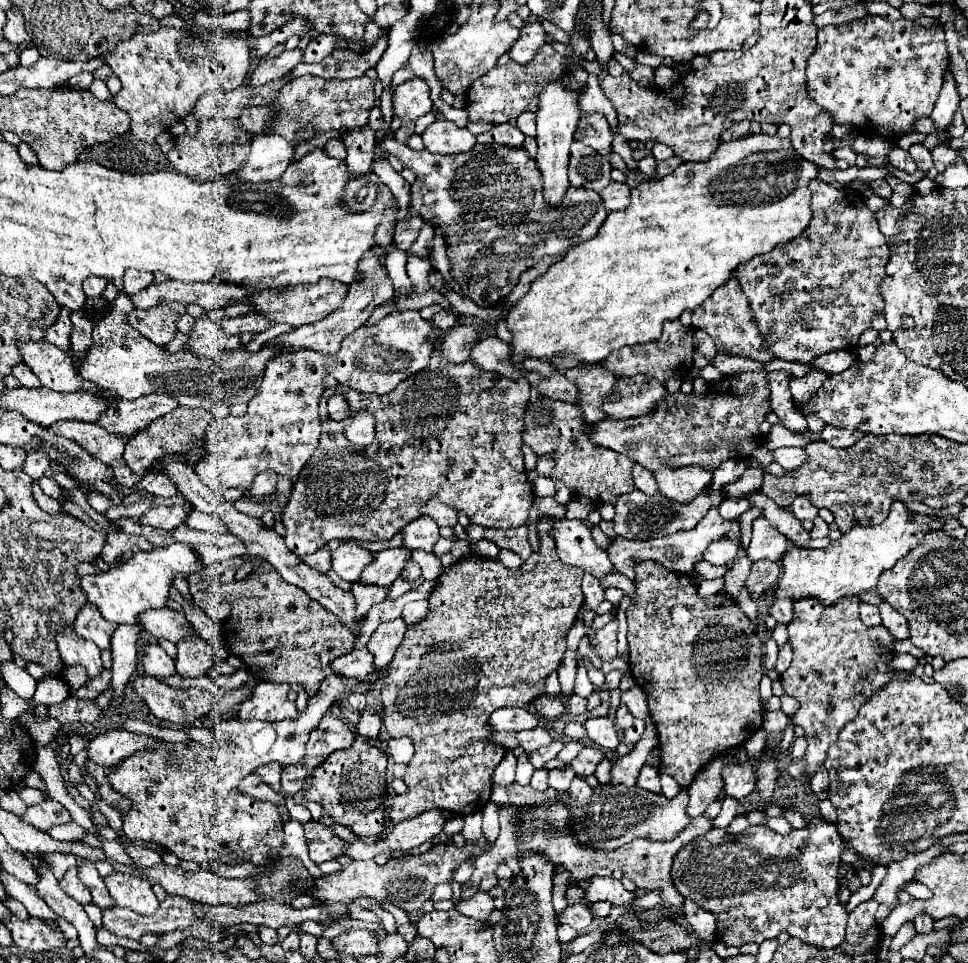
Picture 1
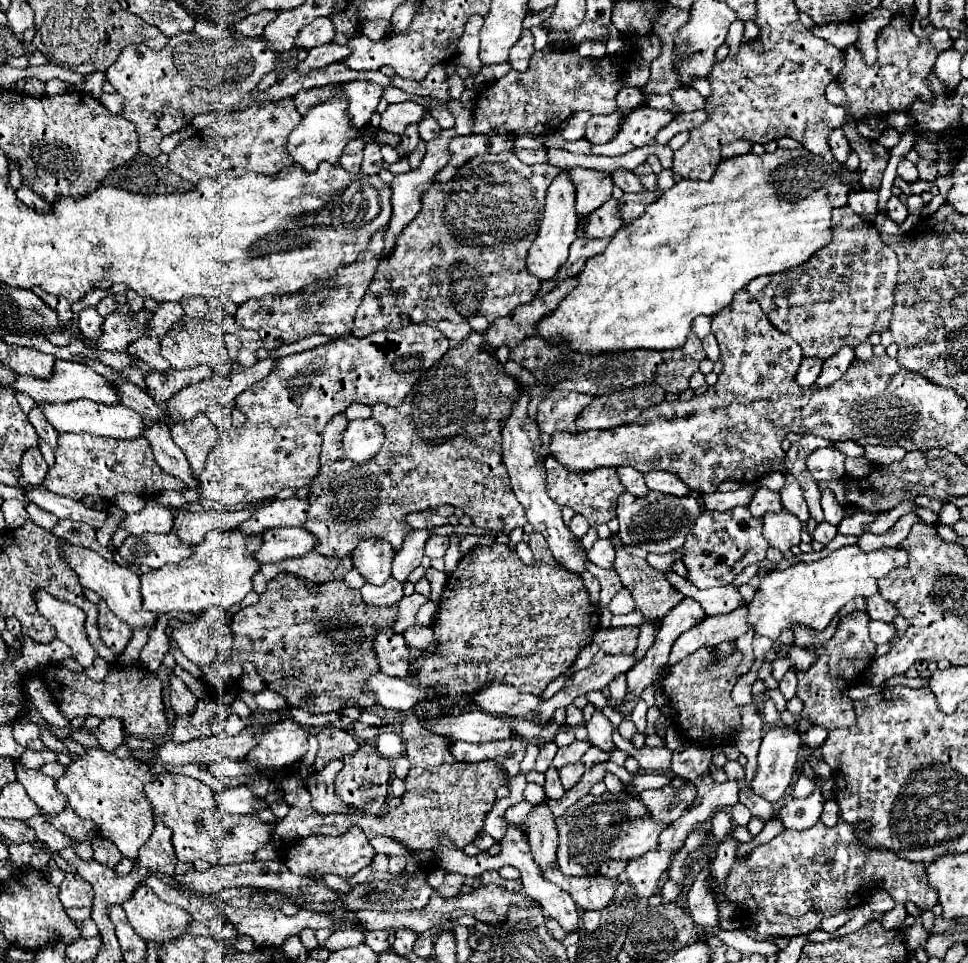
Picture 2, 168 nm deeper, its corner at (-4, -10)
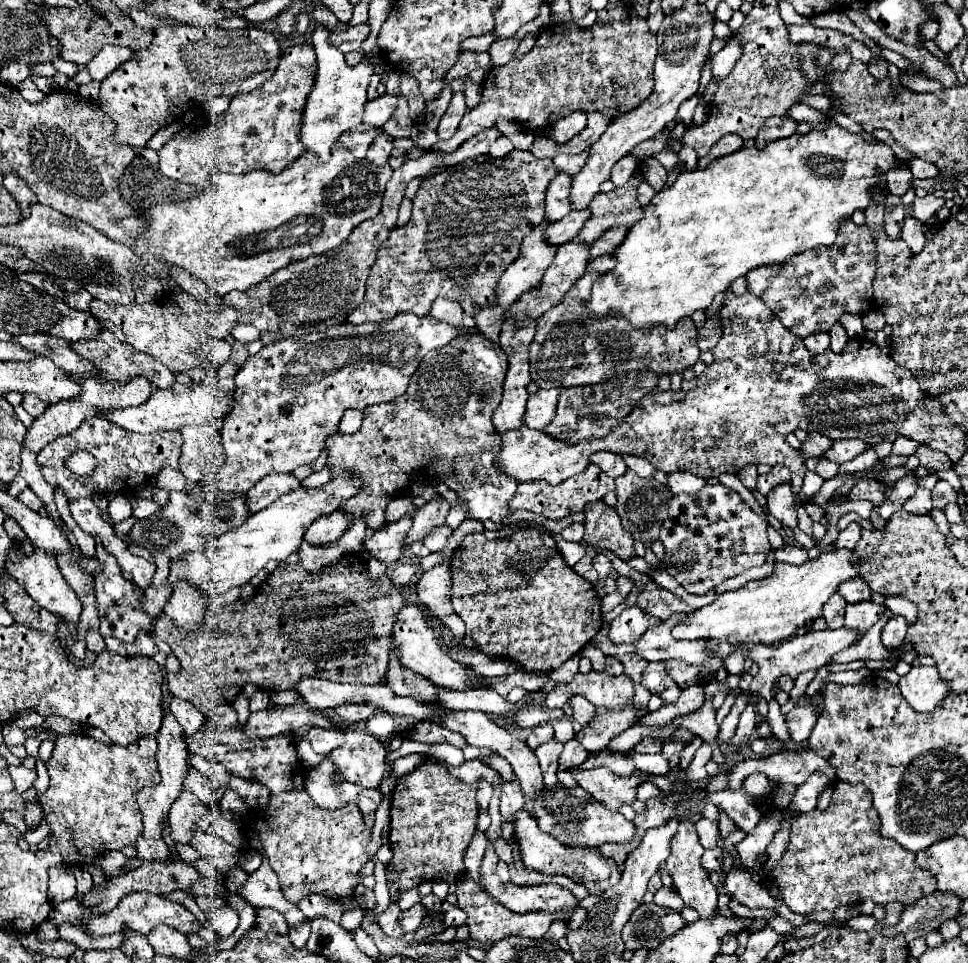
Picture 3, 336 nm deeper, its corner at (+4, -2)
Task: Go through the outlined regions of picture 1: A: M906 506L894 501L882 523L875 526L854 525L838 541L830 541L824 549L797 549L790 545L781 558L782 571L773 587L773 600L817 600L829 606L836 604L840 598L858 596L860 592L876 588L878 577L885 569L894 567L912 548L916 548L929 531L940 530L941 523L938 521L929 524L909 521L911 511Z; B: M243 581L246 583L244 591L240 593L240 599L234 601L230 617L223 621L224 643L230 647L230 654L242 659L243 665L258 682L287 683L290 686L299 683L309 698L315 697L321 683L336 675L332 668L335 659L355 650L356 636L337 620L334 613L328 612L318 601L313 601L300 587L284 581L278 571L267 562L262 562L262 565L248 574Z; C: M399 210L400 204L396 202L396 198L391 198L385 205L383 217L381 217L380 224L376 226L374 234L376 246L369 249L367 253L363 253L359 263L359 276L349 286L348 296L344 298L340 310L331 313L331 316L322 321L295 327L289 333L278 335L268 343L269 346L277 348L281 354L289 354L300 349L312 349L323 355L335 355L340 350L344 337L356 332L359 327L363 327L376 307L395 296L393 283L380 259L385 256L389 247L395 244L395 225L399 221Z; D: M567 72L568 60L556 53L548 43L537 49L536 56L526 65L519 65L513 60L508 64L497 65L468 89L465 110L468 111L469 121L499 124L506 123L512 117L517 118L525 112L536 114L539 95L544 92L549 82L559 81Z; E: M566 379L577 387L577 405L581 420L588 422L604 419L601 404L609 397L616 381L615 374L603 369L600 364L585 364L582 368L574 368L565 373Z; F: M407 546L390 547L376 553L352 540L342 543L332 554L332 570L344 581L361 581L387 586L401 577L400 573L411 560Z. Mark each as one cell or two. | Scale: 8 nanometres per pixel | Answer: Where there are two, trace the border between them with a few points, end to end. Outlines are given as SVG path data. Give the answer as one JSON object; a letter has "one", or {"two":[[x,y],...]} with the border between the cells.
{"A":"one","B":"one","C":"one","D":"one","E":"one","F":{"two":[[375,553],[371,563],[361,572],[360,579]]}}

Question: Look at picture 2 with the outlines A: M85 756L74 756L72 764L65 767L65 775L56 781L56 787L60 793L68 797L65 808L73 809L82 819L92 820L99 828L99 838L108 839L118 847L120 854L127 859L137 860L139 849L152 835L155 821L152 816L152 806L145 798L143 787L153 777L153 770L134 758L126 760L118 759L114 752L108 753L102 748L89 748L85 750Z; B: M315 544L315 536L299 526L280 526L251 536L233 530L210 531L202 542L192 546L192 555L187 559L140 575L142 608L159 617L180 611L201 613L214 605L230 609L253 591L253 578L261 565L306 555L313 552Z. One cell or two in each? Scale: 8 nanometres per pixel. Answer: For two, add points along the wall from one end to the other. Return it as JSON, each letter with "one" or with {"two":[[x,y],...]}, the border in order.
{"A":"one","B":{"two":[[262,534],[260,544],[252,554],[261,564]]}}

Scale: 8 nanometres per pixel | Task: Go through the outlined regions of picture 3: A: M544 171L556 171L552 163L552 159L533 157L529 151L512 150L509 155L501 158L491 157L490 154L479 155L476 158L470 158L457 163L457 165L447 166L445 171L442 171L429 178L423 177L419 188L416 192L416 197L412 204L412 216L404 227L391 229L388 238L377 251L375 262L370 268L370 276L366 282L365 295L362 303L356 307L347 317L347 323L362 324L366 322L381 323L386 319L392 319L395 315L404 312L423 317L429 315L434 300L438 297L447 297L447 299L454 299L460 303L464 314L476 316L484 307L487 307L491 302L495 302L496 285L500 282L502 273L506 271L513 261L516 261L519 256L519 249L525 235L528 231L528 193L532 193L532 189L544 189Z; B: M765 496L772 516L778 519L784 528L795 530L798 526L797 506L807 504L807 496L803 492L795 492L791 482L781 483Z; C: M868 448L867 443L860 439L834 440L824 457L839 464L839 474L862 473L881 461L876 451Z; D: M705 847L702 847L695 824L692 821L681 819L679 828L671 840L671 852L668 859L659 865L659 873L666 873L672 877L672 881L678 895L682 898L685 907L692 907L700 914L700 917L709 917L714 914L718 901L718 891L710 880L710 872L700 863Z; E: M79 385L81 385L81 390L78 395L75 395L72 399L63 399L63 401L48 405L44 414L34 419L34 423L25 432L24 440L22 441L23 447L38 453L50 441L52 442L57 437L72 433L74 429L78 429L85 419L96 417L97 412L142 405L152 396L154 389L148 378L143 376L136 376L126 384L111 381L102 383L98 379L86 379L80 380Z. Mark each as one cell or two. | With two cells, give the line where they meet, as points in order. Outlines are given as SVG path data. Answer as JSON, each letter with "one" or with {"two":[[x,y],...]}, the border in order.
{"A":"one","B":"one","C":{"two":[[867,448],[854,458],[839,464]]},"D":"one","E":"one"}

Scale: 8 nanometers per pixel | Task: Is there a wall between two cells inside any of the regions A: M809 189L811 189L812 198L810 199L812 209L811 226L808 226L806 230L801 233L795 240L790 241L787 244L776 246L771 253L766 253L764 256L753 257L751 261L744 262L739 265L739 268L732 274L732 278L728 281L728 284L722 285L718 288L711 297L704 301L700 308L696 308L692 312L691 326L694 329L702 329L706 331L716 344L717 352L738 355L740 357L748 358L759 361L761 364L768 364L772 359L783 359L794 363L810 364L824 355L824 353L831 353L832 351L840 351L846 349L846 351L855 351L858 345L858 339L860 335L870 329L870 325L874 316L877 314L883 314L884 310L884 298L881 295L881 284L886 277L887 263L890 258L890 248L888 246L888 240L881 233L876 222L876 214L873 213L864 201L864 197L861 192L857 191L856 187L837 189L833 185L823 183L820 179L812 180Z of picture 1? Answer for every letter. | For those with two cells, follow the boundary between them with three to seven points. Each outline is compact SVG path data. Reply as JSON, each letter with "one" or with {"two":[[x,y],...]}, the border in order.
{"A":{"two":[[732,277],[739,283],[749,303],[751,313],[764,338],[764,343],[777,357]]}}

